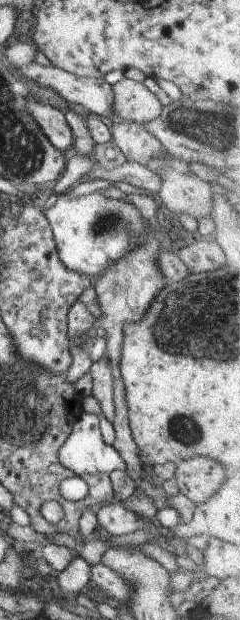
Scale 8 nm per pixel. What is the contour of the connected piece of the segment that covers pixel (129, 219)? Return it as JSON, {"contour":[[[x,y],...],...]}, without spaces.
{"contour":[[[96,190],[84,197],[72,197],[69,191],[57,194],[56,203],[43,214],[48,220],[60,263],[74,273],[86,277],[100,275],[110,263],[118,261],[126,251],[132,251],[142,241],[144,231],[150,230],[138,207],[124,200],[108,199]]]}

